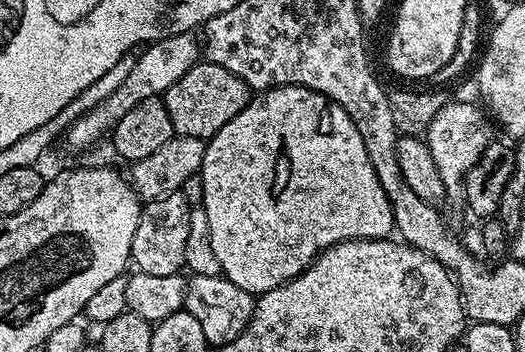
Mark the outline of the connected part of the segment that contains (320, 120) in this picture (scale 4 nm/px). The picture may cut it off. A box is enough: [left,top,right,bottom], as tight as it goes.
[201,87,394,297]

